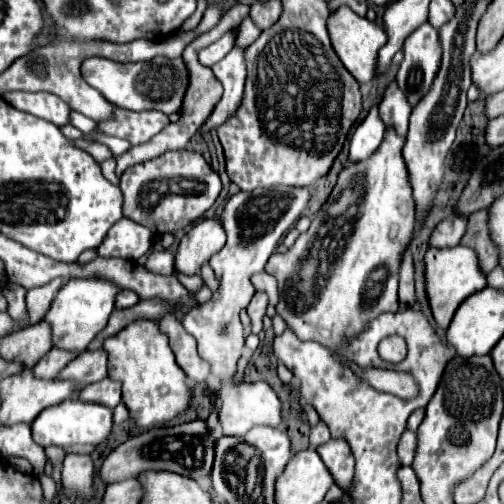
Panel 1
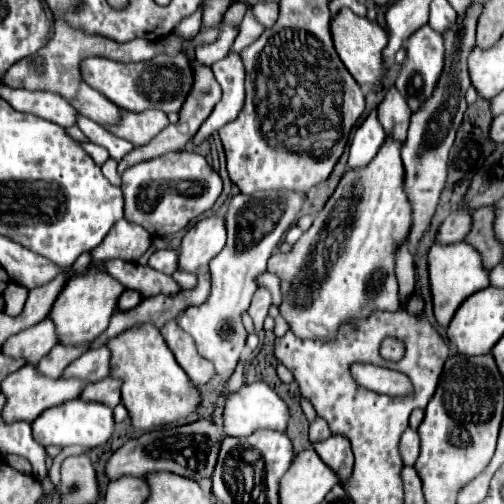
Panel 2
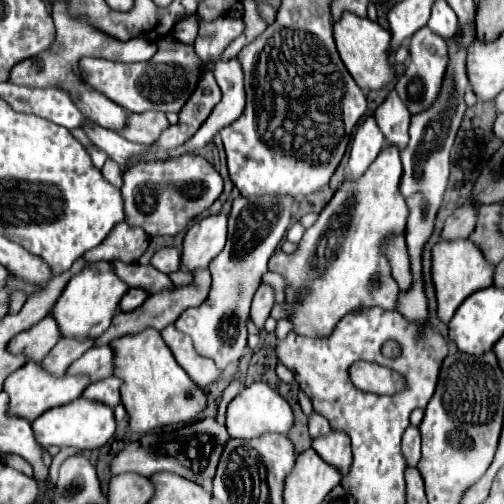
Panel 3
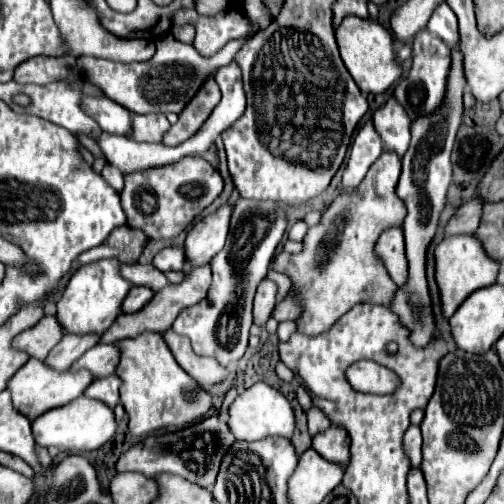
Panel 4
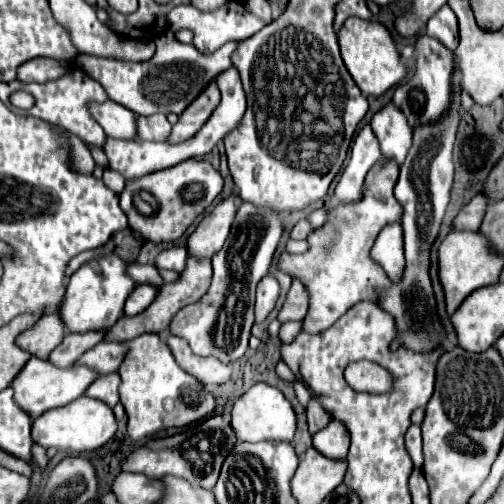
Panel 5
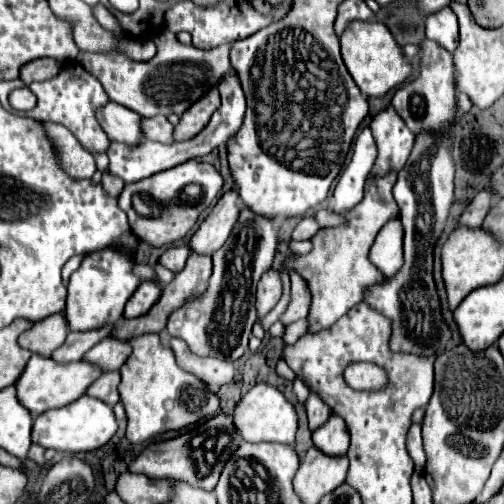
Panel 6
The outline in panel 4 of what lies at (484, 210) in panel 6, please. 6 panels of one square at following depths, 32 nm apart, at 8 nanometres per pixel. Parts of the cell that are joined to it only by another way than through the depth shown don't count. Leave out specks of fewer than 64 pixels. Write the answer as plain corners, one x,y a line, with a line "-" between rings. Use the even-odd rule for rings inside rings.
472,198
468,204
462,204
456,210
456,214
448,220
446,236
474,234
480,224
480,212
482,212
482,202
478,198

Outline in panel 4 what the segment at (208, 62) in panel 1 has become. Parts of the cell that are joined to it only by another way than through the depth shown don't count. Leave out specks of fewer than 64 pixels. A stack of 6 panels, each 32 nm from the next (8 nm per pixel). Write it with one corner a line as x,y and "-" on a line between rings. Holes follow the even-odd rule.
228,8
216,16
202,16
196,10
180,10
174,14
174,26
182,24
192,24
196,28
194,48
200,56
212,56
230,40
246,36
254,30
244,12
238,8

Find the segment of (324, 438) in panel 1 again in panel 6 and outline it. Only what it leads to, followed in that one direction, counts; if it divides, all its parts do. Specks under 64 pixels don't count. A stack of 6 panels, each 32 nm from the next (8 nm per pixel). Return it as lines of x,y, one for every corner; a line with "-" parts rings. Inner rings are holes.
312,392
308,402
306,402
306,412
308,412
308,424
310,424
310,430
314,432
316,428
320,428
322,424
326,424
326,420
330,418
330,410
328,406

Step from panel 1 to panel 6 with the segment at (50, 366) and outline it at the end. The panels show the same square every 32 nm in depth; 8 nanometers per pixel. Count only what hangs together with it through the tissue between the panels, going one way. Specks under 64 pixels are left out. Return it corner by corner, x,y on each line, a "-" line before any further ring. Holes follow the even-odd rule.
104,326
98,330
88,330
88,332
70,332
66,336
66,342
52,352
52,360
58,364
70,364
80,360
92,346
96,346
100,340
104,340
110,334
112,326

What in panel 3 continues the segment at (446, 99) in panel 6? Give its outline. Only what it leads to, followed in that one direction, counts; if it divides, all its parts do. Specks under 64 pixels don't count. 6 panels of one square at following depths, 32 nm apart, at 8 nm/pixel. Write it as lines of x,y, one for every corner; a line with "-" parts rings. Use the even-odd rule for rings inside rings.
424,26
410,38
408,50
410,50
410,60
406,64
404,74
396,80
396,92
408,106
410,114
416,114
428,108
428,104
432,104
432,100
440,92
440,80
444,78
444,68
448,64
448,48
444,38
440,38
428,26

